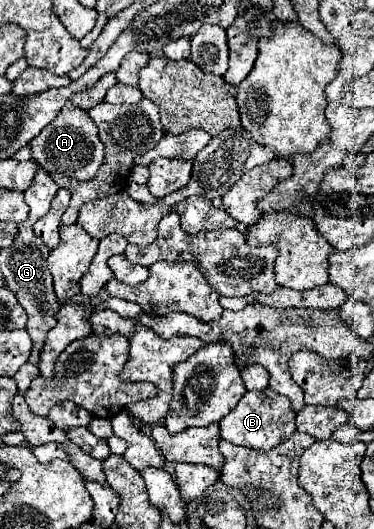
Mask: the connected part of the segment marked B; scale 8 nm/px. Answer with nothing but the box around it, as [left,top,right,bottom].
[219,388,297,450]

